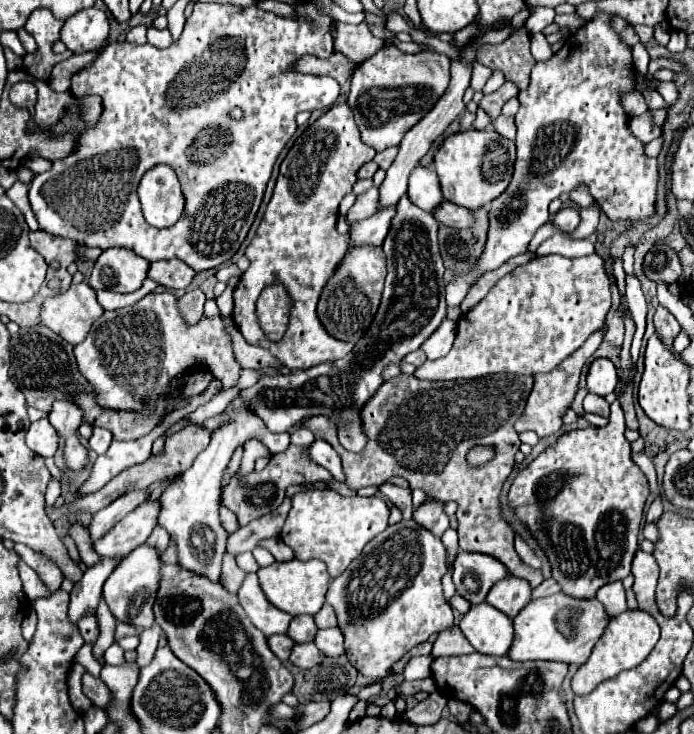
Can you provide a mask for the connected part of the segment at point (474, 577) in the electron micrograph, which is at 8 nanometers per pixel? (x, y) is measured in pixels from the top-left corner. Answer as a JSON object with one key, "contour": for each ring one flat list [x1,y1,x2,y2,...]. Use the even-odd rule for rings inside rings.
{"contour":[[458,552,452,566,456,592,470,604,484,602,492,584,502,580,506,574,508,570,500,560,492,560,492,556,484,556,480,552]]}

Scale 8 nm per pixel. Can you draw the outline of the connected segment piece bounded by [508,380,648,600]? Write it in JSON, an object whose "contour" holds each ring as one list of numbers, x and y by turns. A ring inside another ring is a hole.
{"contour":[[620,380,614,390,617,398,610,405,608,426,588,426,584,430,564,432,552,446,518,472,508,492,508,502,516,518,530,530,532,538,552,564,552,578,560,584,562,592,572,598,592,600,600,586,626,578,630,574,630,560,638,550,638,532,644,502,648,498,648,480,642,470,636,468,630,456,630,442,624,438,624,412,618,398,626,384,628,380]]}

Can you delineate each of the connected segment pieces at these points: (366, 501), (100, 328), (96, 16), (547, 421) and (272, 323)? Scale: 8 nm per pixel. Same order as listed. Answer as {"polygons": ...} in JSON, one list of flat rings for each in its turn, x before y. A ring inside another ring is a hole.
{"polygons":[[[308,490,292,496,292,510,280,538,294,550,298,560,322,560,328,566,328,574,336,578,362,552,364,544,388,526,388,514,390,508,380,496,346,498,336,490]],[[150,292,134,306,104,312,86,340,74,348,80,372,98,392,98,404,120,410,140,410,144,402,150,404,158,394,164,394,176,374,198,366,212,370,216,378,232,374,232,384,222,384,226,388,236,386,240,364,230,352,230,338,222,328,220,316,214,320,202,318,194,328,188,328,176,310,176,296,170,292]],[[86,8,64,20,60,40,74,54,98,50,108,38,108,18,104,10]],[[606,326,598,332,594,332,580,348,578,352,574,352,572,356,568,356,568,360,560,362,560,368,554,368,552,372,548,374,540,374,540,376,534,376,534,388,528,396,528,402,526,402,526,410,522,412,522,416,516,420,514,424,514,430,516,432,524,432,524,430,532,430,536,432,540,438,544,436,550,436,550,434,556,434,560,428,562,428,562,416,564,412,572,406,574,402,574,396,576,396,576,390,578,390,578,380,580,380,580,372,582,372,582,366,590,360,590,356,596,352,596,348,600,346,602,342,602,336,606,332]],[[280,284,266,288,256,304,256,316,266,340,280,340,288,328,288,294]]]}

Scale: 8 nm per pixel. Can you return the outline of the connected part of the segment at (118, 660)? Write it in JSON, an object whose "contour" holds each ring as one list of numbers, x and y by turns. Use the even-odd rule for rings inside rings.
{"contour":[[112,644,106,652,104,652,104,660,106,664,124,664,124,650,118,644]]}

